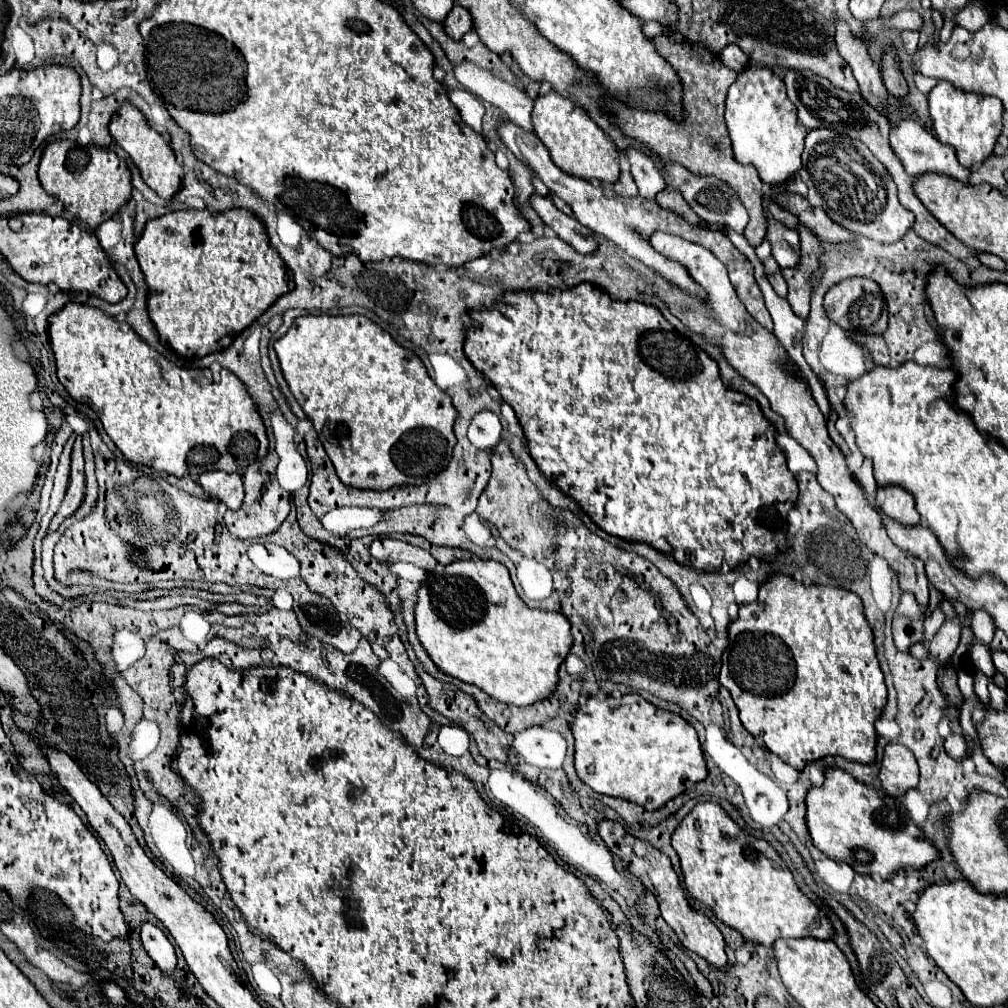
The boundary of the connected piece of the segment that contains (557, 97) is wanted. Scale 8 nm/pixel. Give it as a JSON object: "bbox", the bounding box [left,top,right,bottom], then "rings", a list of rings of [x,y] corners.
{"bbox":[532,91,620,183],"rings":[[[558,91],[540,95],[534,101],[532,123],[534,123],[534,133],[544,141],[544,145],[548,147],[552,159],[556,161],[556,165],[560,165],[560,169],[586,181],[604,181],[604,183],[618,181],[620,153],[614,141],[610,141],[608,135],[572,99],[560,95]]]}

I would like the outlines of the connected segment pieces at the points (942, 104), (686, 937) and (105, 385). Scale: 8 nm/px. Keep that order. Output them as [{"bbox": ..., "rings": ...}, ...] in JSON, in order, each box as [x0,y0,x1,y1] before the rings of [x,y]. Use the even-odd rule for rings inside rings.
[{"bbox":[928,81,1002,165],"rings":[[[938,81],[938,85],[928,95],[930,103],[930,119],[934,135],[940,143],[952,145],[956,149],[958,161],[962,165],[978,165],[994,151],[994,143],[1002,131],[1002,101],[998,97],[980,95],[972,91],[962,91],[952,87],[948,81]]]},{"bbox":[598,821,728,969],"rings":[[[600,821],[598,823],[598,835],[604,839],[604,843],[608,845],[608,849],[618,855],[624,863],[624,867],[634,873],[648,891],[652,891],[660,903],[660,913],[664,917],[664,921],[676,931],[676,935],[680,937],[682,945],[694,953],[698,953],[700,957],[704,957],[710,965],[718,967],[718,969],[726,969],[728,967],[728,957],[726,957],[726,951],[724,951],[724,937],[720,933],[720,929],[712,923],[712,919],[708,915],[704,915],[702,911],[696,911],[686,895],[684,895],[684,889],[680,887],[680,881],[678,881],[678,875],[676,871],[672,869],[672,863],[668,859],[668,855],[664,855],[662,851],[658,851],[656,847],[652,847],[648,841],[642,841],[642,839],[636,839],[632,837],[630,833],[624,831],[624,827],[618,823],[618,821]]]},{"bbox":[48,303,268,479],"rings":[[[68,303],[64,309],[54,313],[48,323],[60,383],[76,401],[88,403],[98,413],[108,429],[106,433],[128,461],[148,465],[176,477],[192,475],[198,479],[204,471],[244,471],[248,465],[268,455],[268,435],[264,433],[266,427],[258,413],[258,405],[250,397],[246,385],[232,371],[222,367],[220,379],[216,381],[210,369],[178,367],[154,347],[146,345],[146,341],[142,341],[126,321],[120,323],[98,307]]]}]

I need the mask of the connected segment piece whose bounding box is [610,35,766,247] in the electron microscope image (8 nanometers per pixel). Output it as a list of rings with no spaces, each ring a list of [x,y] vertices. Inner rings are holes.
[[[660,35],[654,39],[656,51],[676,69],[676,73],[682,79],[684,89],[684,121],[676,123],[668,119],[666,113],[650,113],[642,109],[626,107],[618,101],[612,101],[610,107],[614,109],[612,123],[618,125],[618,129],[628,131],[628,137],[634,137],[642,143],[646,143],[652,151],[656,151],[664,161],[680,163],[688,167],[692,173],[710,173],[714,177],[720,177],[728,185],[734,185],[736,195],[740,197],[742,205],[748,209],[750,223],[744,231],[746,239],[752,247],[758,247],[766,237],[766,215],[764,215],[764,195],[762,195],[762,181],[758,177],[758,171],[752,165],[740,165],[734,159],[732,143],[728,137],[726,121],[724,121],[724,101],[726,91],[736,81],[736,71],[724,67],[714,53],[704,49],[704,45],[696,43],[676,43],[672,37]]]

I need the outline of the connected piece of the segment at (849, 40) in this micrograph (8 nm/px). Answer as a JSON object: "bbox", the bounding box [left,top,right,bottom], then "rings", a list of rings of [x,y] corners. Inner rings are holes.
{"bbox":[836,21,886,113],"rings":[[[836,21],[836,45],[840,55],[846,59],[846,63],[852,67],[854,77],[860,85],[862,97],[874,105],[880,113],[884,113],[886,107],[886,89],[880,77],[880,67],[870,59],[868,45],[856,37],[850,27],[844,21]]]}

